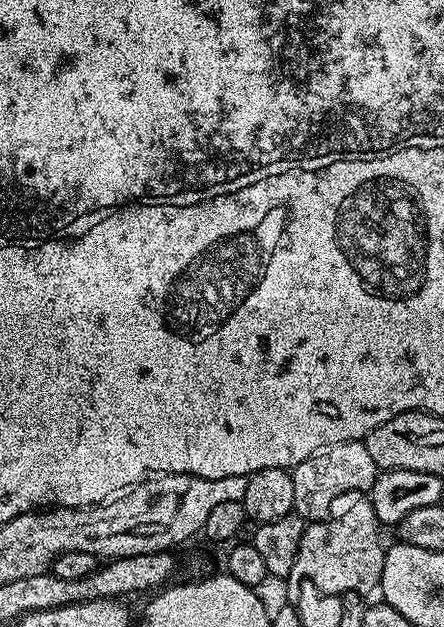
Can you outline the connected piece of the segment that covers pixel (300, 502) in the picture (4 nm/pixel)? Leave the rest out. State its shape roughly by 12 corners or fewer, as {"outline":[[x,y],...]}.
{"outline":[[364,441],[337,442],[292,467],[294,511],[324,522],[339,496],[372,490]]}

